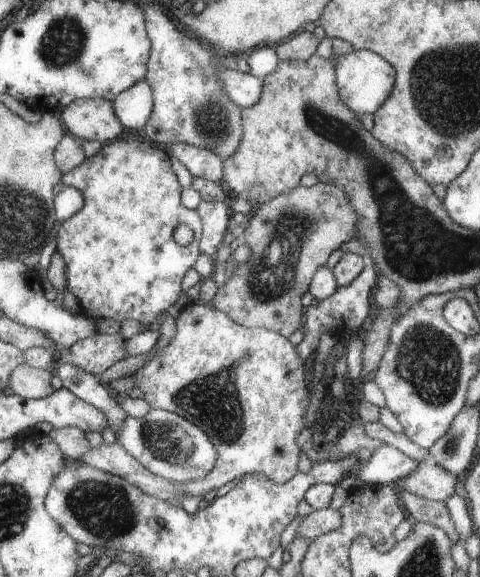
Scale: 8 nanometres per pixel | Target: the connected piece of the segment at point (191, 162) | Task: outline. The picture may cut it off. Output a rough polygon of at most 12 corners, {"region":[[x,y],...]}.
{"region":[[184,143],[168,148],[193,178],[222,182],[223,159]]}

